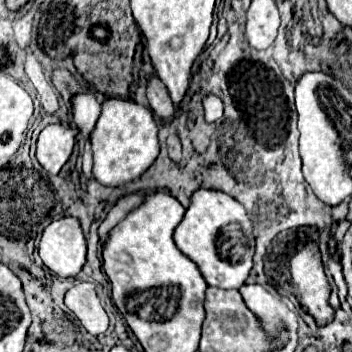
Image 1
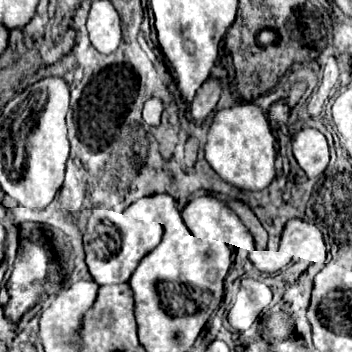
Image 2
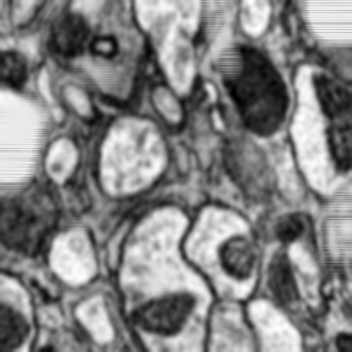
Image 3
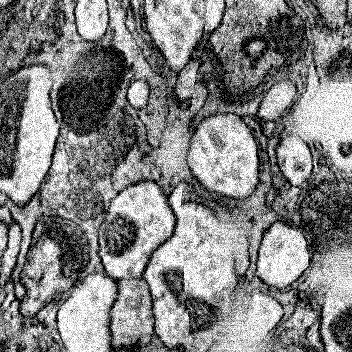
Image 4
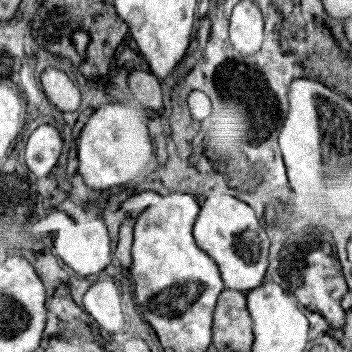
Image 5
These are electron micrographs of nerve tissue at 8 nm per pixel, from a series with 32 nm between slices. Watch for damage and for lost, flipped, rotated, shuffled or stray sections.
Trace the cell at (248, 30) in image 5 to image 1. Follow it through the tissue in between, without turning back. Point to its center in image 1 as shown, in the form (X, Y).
(263, 19)

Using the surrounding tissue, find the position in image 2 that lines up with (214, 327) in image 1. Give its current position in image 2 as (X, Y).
(123, 323)

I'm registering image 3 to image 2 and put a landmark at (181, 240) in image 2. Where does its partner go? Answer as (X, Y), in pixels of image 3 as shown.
(162, 256)

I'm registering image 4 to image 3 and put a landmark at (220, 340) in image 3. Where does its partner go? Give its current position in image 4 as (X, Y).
(138, 317)

